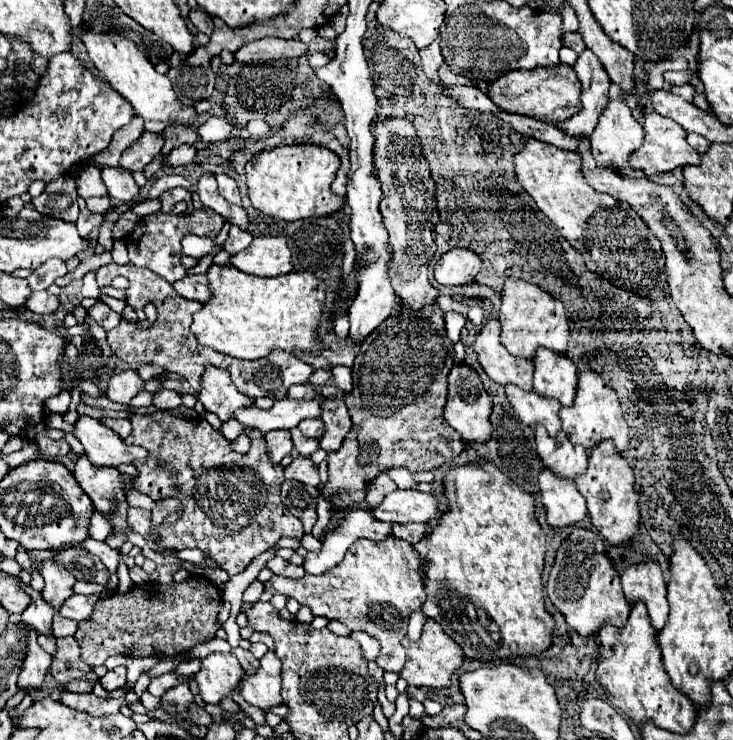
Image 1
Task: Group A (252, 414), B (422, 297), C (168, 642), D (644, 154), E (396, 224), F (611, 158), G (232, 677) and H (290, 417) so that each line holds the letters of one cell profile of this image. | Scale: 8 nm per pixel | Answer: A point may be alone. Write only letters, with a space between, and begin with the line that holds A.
A H
B E
C
D
F
G

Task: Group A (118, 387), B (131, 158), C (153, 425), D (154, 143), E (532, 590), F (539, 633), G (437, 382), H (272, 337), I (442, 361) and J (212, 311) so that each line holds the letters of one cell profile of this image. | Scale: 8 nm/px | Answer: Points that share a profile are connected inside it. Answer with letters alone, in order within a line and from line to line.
A
B D
C
E F
G I
H J

